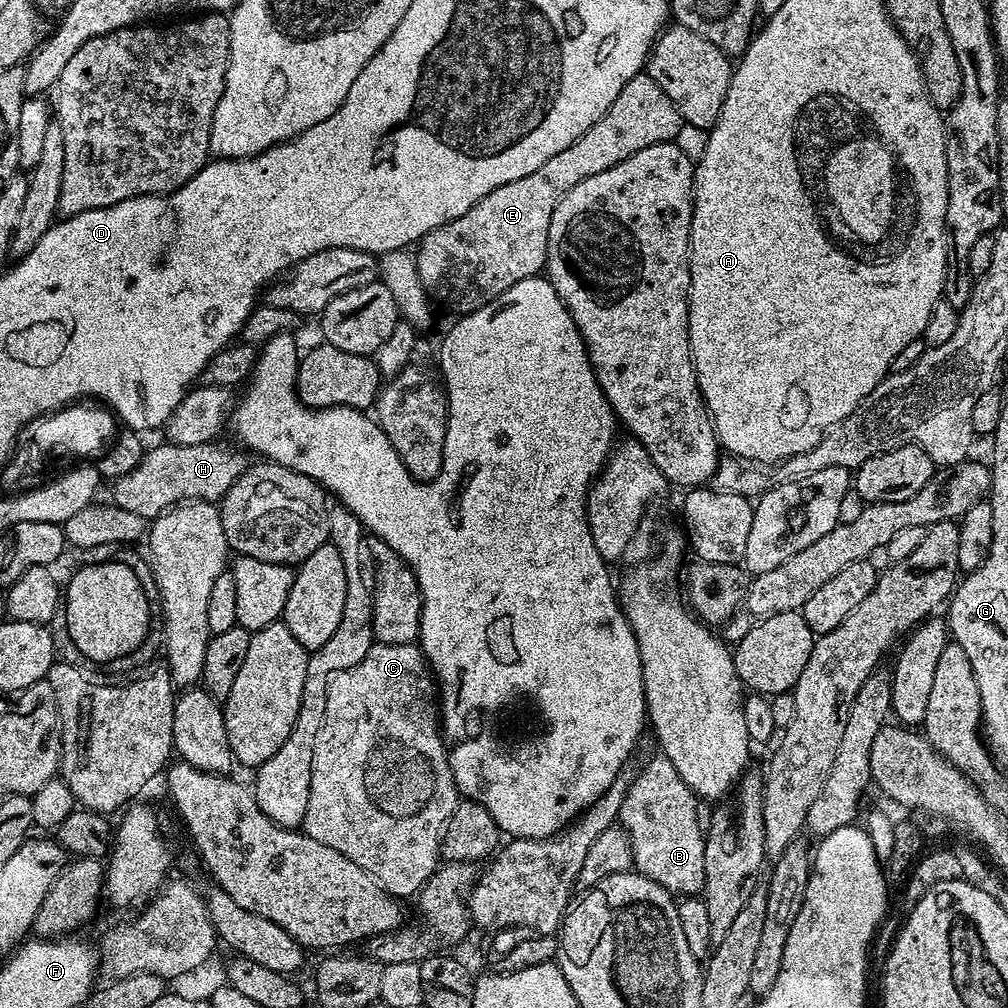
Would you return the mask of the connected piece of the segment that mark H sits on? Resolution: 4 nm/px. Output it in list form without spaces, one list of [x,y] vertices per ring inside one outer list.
[[[160,442],[157,448],[149,447],[145,451],[142,462],[138,462],[138,466],[134,466],[134,470],[130,470],[130,474],[111,481],[111,503],[122,510],[130,510],[130,514],[155,518],[167,512],[169,508],[175,508],[176,505],[185,502],[194,500],[219,502],[224,499],[230,486],[234,486],[234,482],[242,475],[245,468],[249,467],[250,460],[247,460],[249,457],[243,451],[240,452],[235,452],[232,448],[223,448],[220,442],[203,444],[202,446],[178,446],[177,444]]]

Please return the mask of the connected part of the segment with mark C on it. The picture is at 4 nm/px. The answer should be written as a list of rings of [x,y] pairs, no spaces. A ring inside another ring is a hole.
[[[373,643],[372,649],[368,651],[366,658],[362,658],[362,662],[358,662],[358,666],[350,666],[350,670],[338,670],[328,679],[326,718],[322,722],[322,730],[318,730],[318,742],[314,742],[314,762],[310,770],[310,802],[307,803],[306,818],[302,825],[304,835],[314,838],[314,842],[322,842],[322,846],[330,846],[330,850],[338,850],[338,854],[346,854],[346,858],[350,858],[354,866],[362,866],[362,870],[373,876],[391,896],[415,897],[441,863],[440,843],[457,803],[456,783],[442,735],[438,692],[424,653],[416,644]]]

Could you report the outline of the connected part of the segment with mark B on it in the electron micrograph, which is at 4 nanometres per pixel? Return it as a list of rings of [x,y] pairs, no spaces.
[[[656,754],[636,777],[631,777],[618,821],[619,827],[628,833],[635,871],[658,882],[667,892],[679,894],[681,897],[694,896],[704,891],[706,832],[702,827],[702,816],[700,820],[699,814],[696,813],[696,804],[698,805],[696,793],[690,790],[690,786],[686,786],[686,782],[682,782],[678,770],[674,770],[674,766],[663,754]]]

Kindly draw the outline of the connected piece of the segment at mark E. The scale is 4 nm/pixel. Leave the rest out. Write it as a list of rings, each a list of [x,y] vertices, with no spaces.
[[[641,74],[632,78],[622,88],[622,94],[614,98],[610,110],[566,150],[558,150],[554,158],[546,158],[534,174],[490,190],[462,218],[454,218],[420,239],[414,255],[418,278],[422,278],[429,297],[455,314],[467,314],[494,302],[510,286],[541,275],[548,262],[550,222],[558,202],[578,182],[586,182],[586,178],[618,166],[647,147],[675,141],[681,123],[681,109],[652,76]]]

